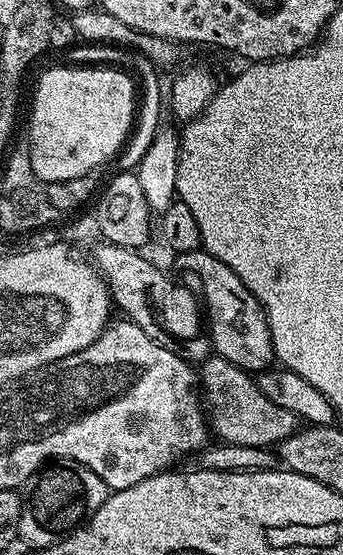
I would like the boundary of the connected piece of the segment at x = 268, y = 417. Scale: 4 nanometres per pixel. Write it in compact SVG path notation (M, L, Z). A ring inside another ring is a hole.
M208 357L198 371L197 382L210 429L220 443L241 444L245 448L275 448L300 429L300 419L293 412L285 412L285 408L273 404L273 400L261 392L258 381L240 366L229 364L229 360Z

